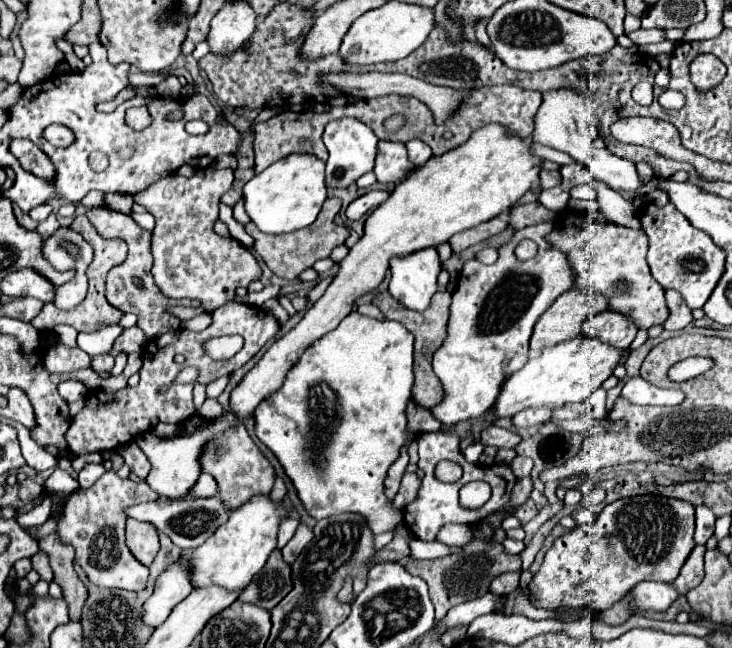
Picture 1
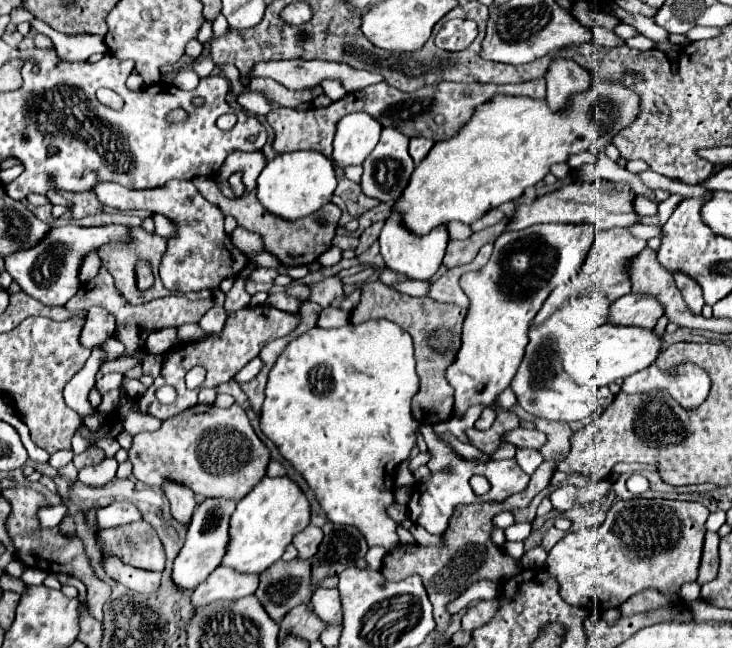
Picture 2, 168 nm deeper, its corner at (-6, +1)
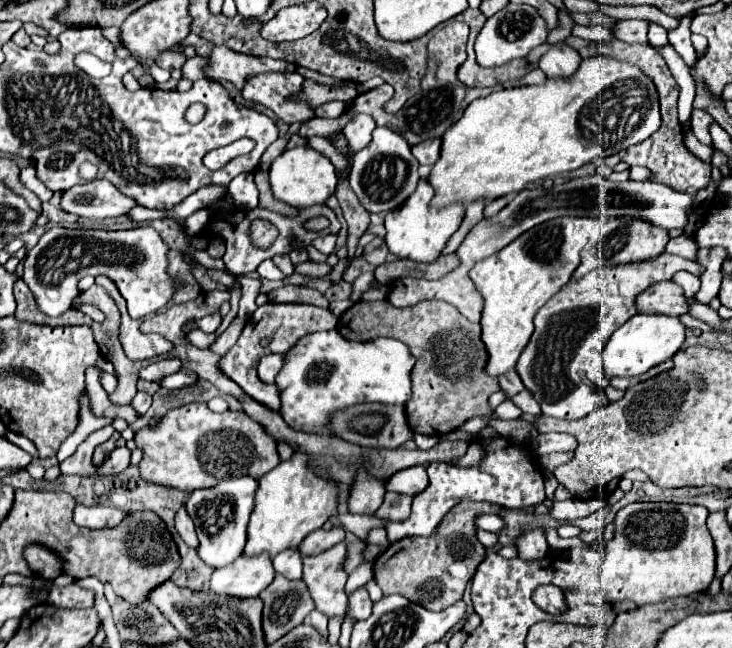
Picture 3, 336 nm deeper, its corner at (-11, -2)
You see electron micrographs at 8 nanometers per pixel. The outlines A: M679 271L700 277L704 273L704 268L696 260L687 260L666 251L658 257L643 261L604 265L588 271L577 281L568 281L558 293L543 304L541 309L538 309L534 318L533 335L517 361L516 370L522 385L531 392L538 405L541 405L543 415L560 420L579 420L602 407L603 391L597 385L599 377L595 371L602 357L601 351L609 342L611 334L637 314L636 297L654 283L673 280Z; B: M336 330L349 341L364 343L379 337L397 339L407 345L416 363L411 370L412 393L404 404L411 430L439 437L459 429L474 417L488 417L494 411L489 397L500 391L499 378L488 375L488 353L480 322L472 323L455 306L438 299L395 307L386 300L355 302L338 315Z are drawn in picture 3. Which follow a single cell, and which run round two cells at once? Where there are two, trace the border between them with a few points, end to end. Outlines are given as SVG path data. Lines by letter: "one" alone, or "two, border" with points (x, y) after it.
A: one
B: one

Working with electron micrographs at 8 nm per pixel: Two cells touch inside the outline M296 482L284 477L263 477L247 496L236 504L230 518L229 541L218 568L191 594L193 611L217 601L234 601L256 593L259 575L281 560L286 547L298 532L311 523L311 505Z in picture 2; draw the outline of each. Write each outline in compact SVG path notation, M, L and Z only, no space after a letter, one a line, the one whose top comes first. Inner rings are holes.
M263 477L247 496L236 504L230 518L229 541L219 566L239 574L260 575L277 560L281 560L286 547L298 532L311 523L311 505L296 482L284 477Z
M219 566L198 585L191 594L193 611L217 601L234 601L256 593L259 575L239 574L225 566Z

